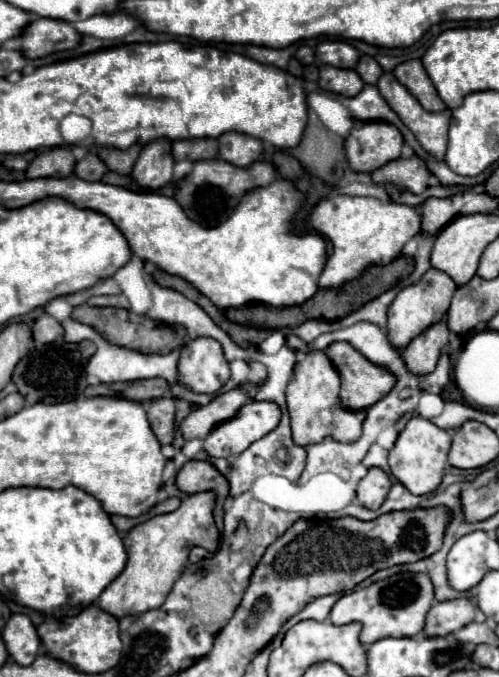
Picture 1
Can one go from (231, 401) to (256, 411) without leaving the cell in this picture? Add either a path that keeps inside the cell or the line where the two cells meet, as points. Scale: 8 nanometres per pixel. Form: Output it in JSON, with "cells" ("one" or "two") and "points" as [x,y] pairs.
{"cells":"two","points":[[205,439],[216,426],[219,426],[222,422],[227,422],[230,418],[234,418],[238,410],[253,397]]}

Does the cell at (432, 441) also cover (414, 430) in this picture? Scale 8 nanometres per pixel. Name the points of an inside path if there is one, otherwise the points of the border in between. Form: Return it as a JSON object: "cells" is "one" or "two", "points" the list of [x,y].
{"cells":"one","points":[[426,433]]}

